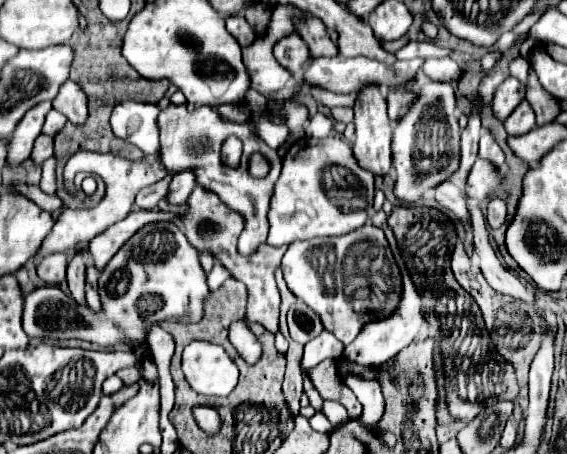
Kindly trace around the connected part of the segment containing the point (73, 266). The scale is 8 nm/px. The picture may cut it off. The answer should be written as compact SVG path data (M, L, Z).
M82 252L74 254L74 258L68 264L68 276L66 276L68 288L70 288L70 296L78 302L86 306L86 264L82 258Z

